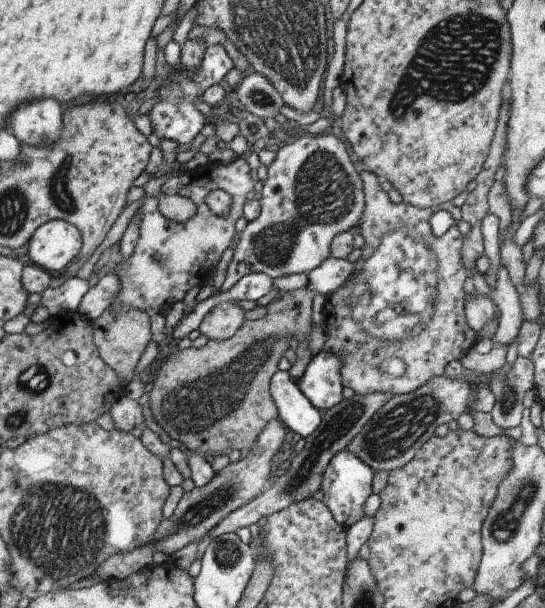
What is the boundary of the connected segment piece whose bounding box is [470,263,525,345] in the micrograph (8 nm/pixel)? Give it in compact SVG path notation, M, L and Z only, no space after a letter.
M501 263L500 277L494 288L486 284L481 273L472 270L470 277L473 279L475 293L472 300L480 296L490 297L499 308L500 318L494 340L501 344L509 345L518 336L521 324L524 322L524 312L516 287L511 282L506 266Z

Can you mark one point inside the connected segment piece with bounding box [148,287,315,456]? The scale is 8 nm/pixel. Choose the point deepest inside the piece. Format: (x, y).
(216, 398)

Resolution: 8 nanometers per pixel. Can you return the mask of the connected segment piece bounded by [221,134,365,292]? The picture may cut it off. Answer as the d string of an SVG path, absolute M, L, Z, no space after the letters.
M333 134L298 138L280 148L275 160L267 168L265 184L256 191L261 204L260 216L248 222L238 235L221 292L230 290L243 276L250 273L266 273L273 279L298 273L308 274L330 258L331 242L340 233L357 231L365 211L363 182L361 174L352 163L354 159L348 144Z

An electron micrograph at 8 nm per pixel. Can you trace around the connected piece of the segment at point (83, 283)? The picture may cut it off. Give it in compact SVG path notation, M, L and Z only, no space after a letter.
M77 275L67 279L62 285L48 287L42 292L41 301L37 305L48 308L51 316L62 311L74 313L90 287L87 279Z

